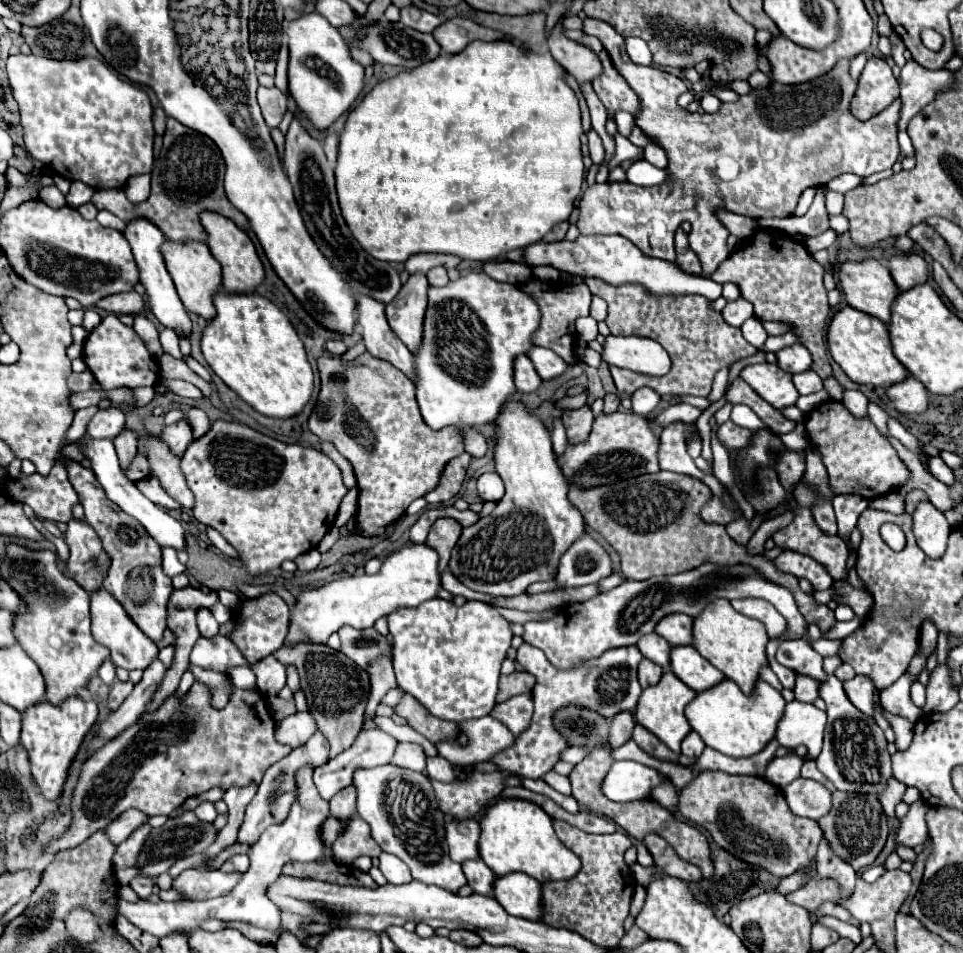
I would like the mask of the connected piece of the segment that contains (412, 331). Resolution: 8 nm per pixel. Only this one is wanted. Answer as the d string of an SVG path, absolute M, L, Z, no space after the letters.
M414 273L402 285L400 293L386 305L386 317L392 331L410 351L414 351L418 339L422 339L422 319L428 303L426 291L426 275Z

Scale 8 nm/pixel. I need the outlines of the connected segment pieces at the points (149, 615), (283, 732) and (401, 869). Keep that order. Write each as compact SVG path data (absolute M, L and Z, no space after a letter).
M66 459L66 465L70 483L74 485L80 503L86 509L86 521L94 527L98 537L104 539L102 545L112 555L112 567L104 579L104 587L126 609L130 619L144 631L148 639L162 641L166 631L168 599L172 595L170 577L162 573L162 549L158 543L154 543L154 539L150 539L150 535L146 535L146 529L132 515L120 511L120 507L116 507L116 503L104 495L92 469L86 469L72 459Z
M298 711L298 713L290 715L288 719L282 719L276 725L276 739L290 747L300 747L316 731L318 731L318 727L316 727L314 717L308 711L304 711L304 713Z
M382 853L378 859L380 859L380 871L382 871L384 877L388 879L388 883L392 883L392 885L402 885L402 883L410 883L410 881L412 881L410 869L408 869L400 859L396 859L394 855Z

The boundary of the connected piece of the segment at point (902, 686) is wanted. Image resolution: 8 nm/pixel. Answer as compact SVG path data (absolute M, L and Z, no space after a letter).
M906 671L896 683L892 683L890 687L880 691L880 703L882 703L882 707L886 707L886 711L890 711L894 715L902 715L902 717L910 719L912 723L916 723L918 717L922 715L922 709L918 709L910 699L912 683L914 683L914 679Z

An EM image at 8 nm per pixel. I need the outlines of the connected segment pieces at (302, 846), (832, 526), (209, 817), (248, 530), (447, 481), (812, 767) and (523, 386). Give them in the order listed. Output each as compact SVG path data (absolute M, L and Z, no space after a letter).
M304 767L298 771L298 799L286 819L286 823L268 827L262 837L258 839L258 843L254 843L254 847L250 847L250 869L246 871L246 875L242 877L242 883L238 883L238 887L234 887L234 891L230 891L224 897L216 897L216 899L206 899L206 901L190 901L190 899L180 899L180 901L160 901L160 903L152 903L152 901L136 901L136 903L128 903L124 899L118 899L118 915L124 915L130 923L134 923L136 927L140 927L146 933L160 937L166 937L170 933L186 933L192 935L194 931L202 929L202 923L206 921L218 921L218 927L228 927L232 921L242 921L242 923L250 923L268 931L278 931L280 927L280 911L278 907L266 899L266 887L282 873L282 865L288 861L314 861L320 859L328 847L324 843L322 837L322 829L326 819L330 817L330 805L328 801L324 801L314 783L312 783L312 769Z
M820 501L812 507L812 513L814 513L814 519L818 523L818 527L830 535L836 535L838 529L836 529L836 515L834 515L834 509L832 509L832 503L828 501Z
M202 801L196 809L196 815L198 815L198 819L202 819L202 821L214 821L216 819L216 807L214 807L214 803L212 801Z
M214 421L208 433L194 439L182 455L182 471L194 493L192 515L196 521L216 529L236 551L250 577L278 569L282 561L296 559L308 549L318 547L320 539L332 529L338 505L346 495L342 471L322 451L302 445L288 445L266 437L236 421Z
M462 453L454 459L450 459L446 463L446 467L442 469L442 475L440 475L440 481L436 485L434 491L430 491L424 499L428 503L440 503L440 501L448 501L452 499L460 487L462 487L462 481L466 477L466 459L472 459L468 453Z
M808 759L808 761L804 761L804 765L802 765L802 777L808 777L808 779L816 779L816 781L822 781L822 785L826 785L830 791L834 791L836 787L832 785L832 781L828 781L820 771L818 771L818 767L816 767L816 761L812 759Z
M518 355L516 363L514 363L514 381L516 381L518 391L524 391L524 393L536 391L542 383L540 375L536 373L534 365L530 363L530 359L526 355Z

